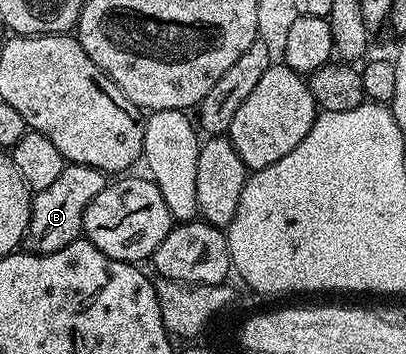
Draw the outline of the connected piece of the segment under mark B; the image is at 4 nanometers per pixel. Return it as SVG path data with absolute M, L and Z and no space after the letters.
M67 163L63 172L54 179L53 185L49 185L49 189L34 192L25 240L26 250L37 255L48 255L57 253L57 249L65 249L65 245L80 238L83 235L85 209L89 201L93 201L93 197L97 197L97 193L107 187L108 182L108 176L95 167Z

